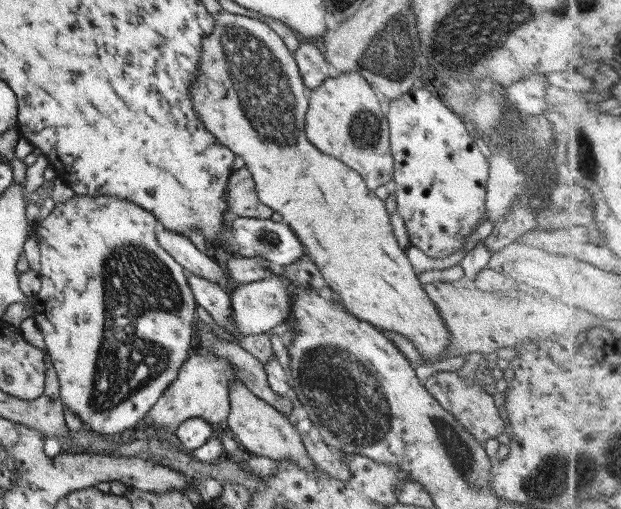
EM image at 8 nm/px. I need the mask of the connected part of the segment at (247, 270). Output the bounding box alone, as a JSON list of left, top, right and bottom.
[226,256,273,284]

